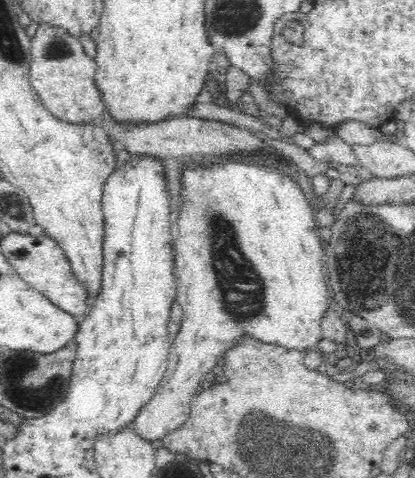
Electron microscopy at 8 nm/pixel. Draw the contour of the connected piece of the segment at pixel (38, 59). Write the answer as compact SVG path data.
M41 23L30 42L30 81L44 107L71 124L86 124L100 117L106 106L95 84L96 61L85 54L77 37L67 30Z

